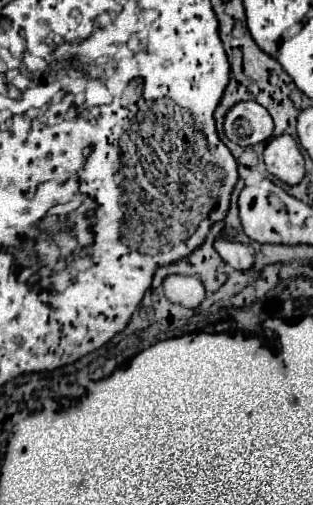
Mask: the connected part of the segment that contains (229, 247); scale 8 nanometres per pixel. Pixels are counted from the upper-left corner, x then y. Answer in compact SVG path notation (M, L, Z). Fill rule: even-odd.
M219 239L219 241L215 241L215 249L231 269L249 271L255 263L255 257L251 255L249 247L243 245L243 243L235 243L235 241L229 241L229 239Z

